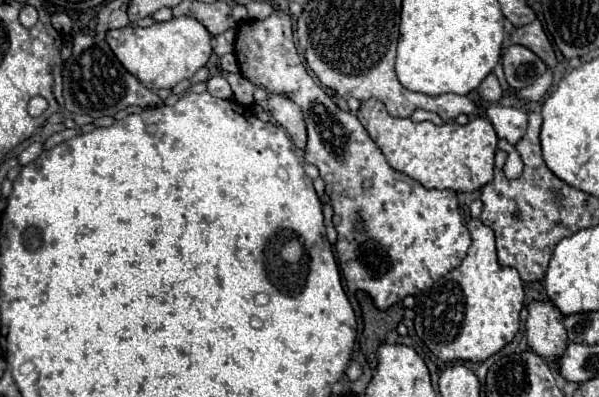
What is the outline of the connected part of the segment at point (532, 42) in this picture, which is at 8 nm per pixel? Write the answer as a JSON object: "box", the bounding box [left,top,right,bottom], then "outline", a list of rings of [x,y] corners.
{"box":[511,19,557,69],"outline":[[[535,19],[531,21],[529,25],[523,25],[519,29],[513,31],[511,35],[511,43],[517,43],[517,45],[523,45],[527,49],[531,49],[537,57],[541,57],[551,69],[557,65],[557,57],[555,57],[555,51],[541,27],[541,21]]]}

